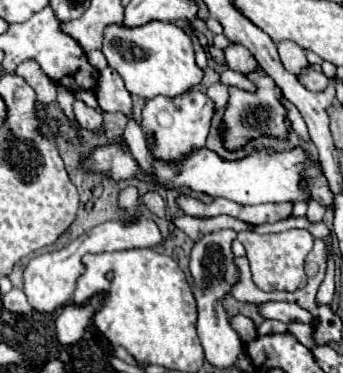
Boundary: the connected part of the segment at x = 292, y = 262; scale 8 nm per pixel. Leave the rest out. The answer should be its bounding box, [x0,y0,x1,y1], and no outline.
[238,230,312,292]

